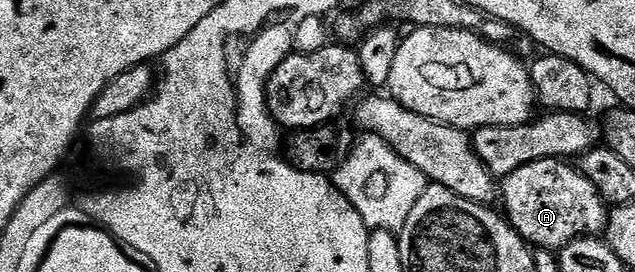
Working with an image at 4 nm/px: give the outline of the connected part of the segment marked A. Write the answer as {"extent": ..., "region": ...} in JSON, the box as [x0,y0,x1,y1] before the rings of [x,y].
{"extent":[499,157,610,251],"region":[[[548,157],[527,163],[499,185],[499,201],[505,204],[504,216],[513,230],[530,246],[560,251],[579,237],[601,235],[606,232],[610,210],[601,192],[568,160]]]}

